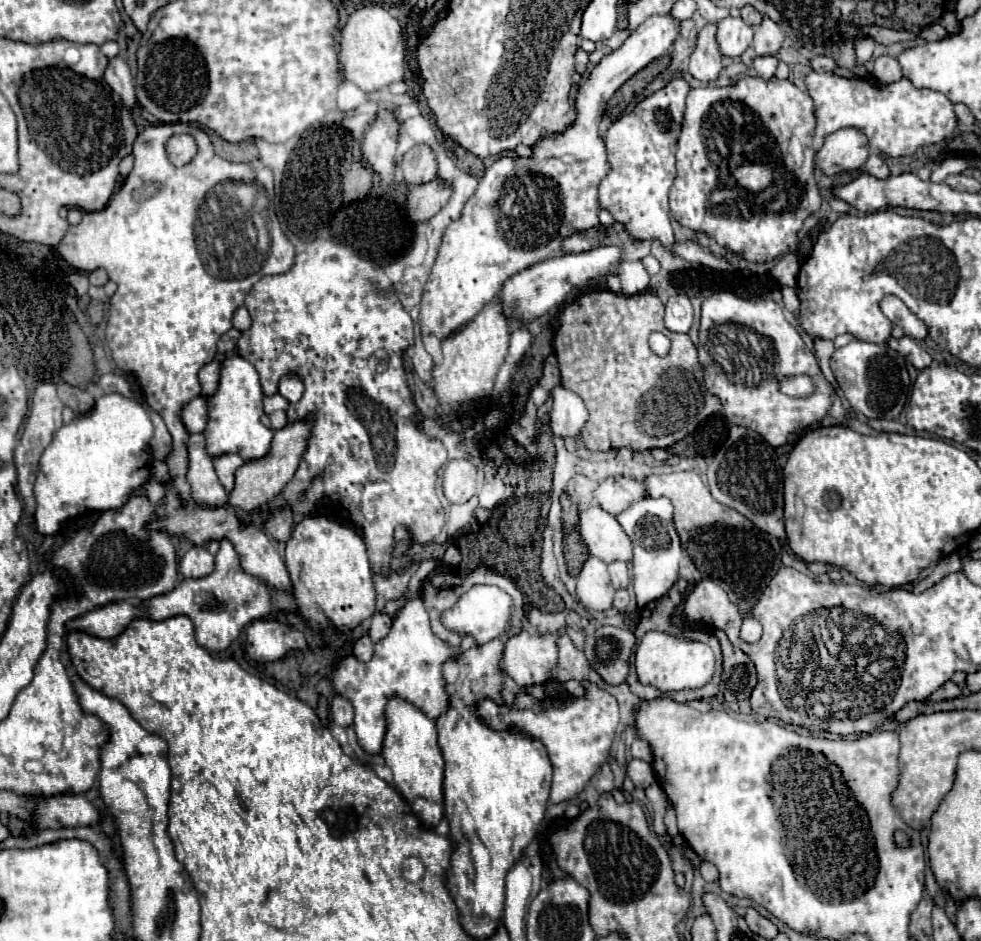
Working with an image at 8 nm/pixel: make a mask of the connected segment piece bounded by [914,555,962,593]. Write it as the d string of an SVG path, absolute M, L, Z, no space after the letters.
M948 555L942 561L938 561L938 565L934 567L934 571L930 575L926 575L922 581L918 581L918 585L914 587L914 593L922 593L926 589L930 589L932 585L936 585L942 577L946 577L948 573L960 571L962 569L962 561L958 555Z

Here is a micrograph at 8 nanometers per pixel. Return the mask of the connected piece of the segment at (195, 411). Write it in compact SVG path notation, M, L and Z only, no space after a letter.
M196 397L182 409L182 421L190 433L202 433L208 423L208 407L204 397Z

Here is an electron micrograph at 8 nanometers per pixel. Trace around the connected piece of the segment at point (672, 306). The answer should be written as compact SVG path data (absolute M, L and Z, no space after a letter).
M674 295L668 299L664 323L670 331L688 333L692 319L694 319L694 311L692 311L692 303L686 295Z

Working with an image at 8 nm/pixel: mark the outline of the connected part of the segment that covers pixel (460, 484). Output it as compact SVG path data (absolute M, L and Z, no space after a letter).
M456 459L444 467L442 489L450 503L466 503L476 489L478 469L470 459Z

